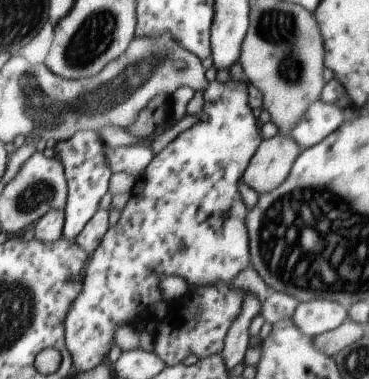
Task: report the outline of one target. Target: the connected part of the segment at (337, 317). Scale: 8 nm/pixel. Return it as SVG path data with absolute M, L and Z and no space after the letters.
M312 300L300 302L294 308L291 318L302 334L316 337L323 332L340 326L348 319L347 308L337 302Z

